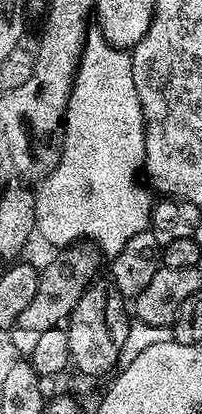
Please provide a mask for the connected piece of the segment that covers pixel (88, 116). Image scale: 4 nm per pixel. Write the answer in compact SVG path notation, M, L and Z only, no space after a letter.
M90 30L85 34L85 49L65 107L61 157L35 188L35 218L40 235L53 236L60 246L72 245L76 236L109 236L105 244L113 250L128 242L130 236L146 231L154 201L149 200L150 189L137 181L137 172L139 176L144 163L145 119L133 81L133 57L126 49L111 46L99 30Z

